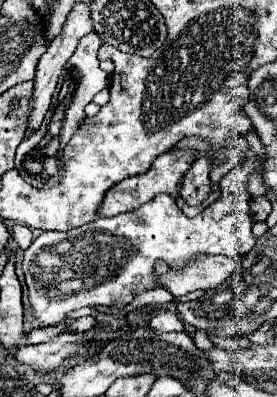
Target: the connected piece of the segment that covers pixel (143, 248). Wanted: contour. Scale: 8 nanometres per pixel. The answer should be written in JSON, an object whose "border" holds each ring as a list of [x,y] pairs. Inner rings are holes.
{"border":[[[250,153],[242,167],[222,177],[222,195],[196,217],[186,217],[168,193],[156,195],[134,211],[114,217],[98,217],[68,231],[44,231],[24,251],[22,271],[28,285],[32,315],[40,327],[60,323],[68,313],[88,305],[126,307],[134,295],[156,289],[156,261],[182,269],[198,255],[228,255],[242,259],[256,245],[250,221],[248,177],[254,171],[256,155]]]}

